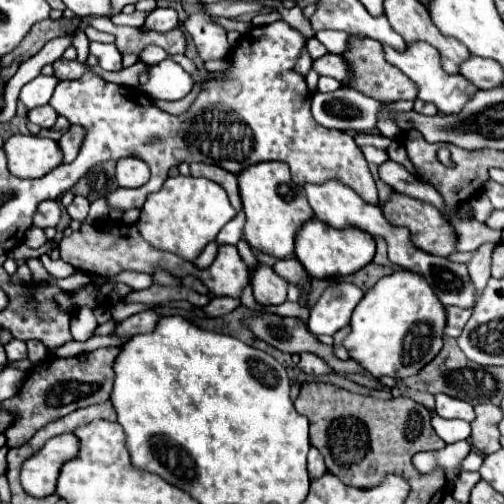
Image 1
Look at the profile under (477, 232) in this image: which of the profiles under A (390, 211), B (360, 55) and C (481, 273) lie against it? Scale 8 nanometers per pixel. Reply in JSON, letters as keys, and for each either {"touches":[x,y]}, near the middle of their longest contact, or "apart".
{"A":{"touches":[454,235]},"B":"apart","C":{"touches":[485,243]}}

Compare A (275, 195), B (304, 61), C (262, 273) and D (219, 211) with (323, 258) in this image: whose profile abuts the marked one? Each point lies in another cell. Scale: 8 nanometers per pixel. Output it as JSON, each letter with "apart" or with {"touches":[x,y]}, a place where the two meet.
{"A":{"touches":[297,231]},"B":"apart","C":"apart","D":"apart"}

